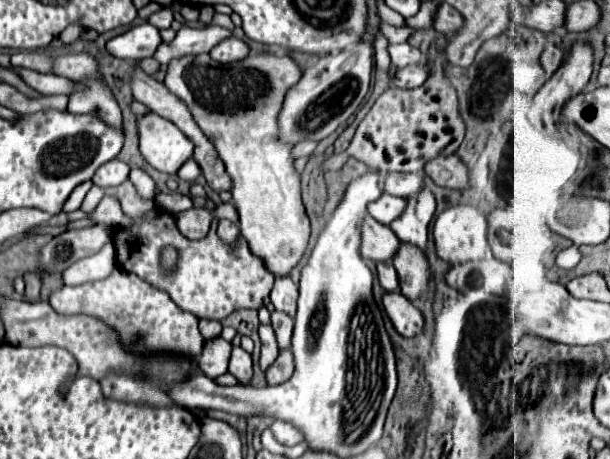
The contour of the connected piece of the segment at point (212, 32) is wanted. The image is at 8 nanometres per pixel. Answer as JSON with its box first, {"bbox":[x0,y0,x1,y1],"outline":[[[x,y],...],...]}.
{"bbox":[154,25,232,65],"outline":[[[208,25],[206,29],[192,29],[192,27],[182,27],[172,43],[162,43],[154,55],[158,63],[168,65],[170,59],[180,57],[180,55],[198,55],[198,53],[208,53],[212,47],[222,43],[224,39],[232,37],[232,31],[218,27],[218,25]]]}

